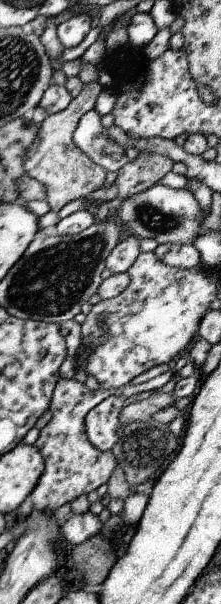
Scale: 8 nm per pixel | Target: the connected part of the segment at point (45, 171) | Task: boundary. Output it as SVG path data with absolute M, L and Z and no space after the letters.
M91 81L85 84L83 91L71 100L67 108L55 114L46 115L39 124L36 140L26 151L25 174L42 183L46 189L45 200L50 206L50 210L55 213L68 202L86 197L90 192L98 190L105 180L106 170L96 164L90 155L78 148L73 139L74 131L82 115L96 108L102 88L100 81Z

